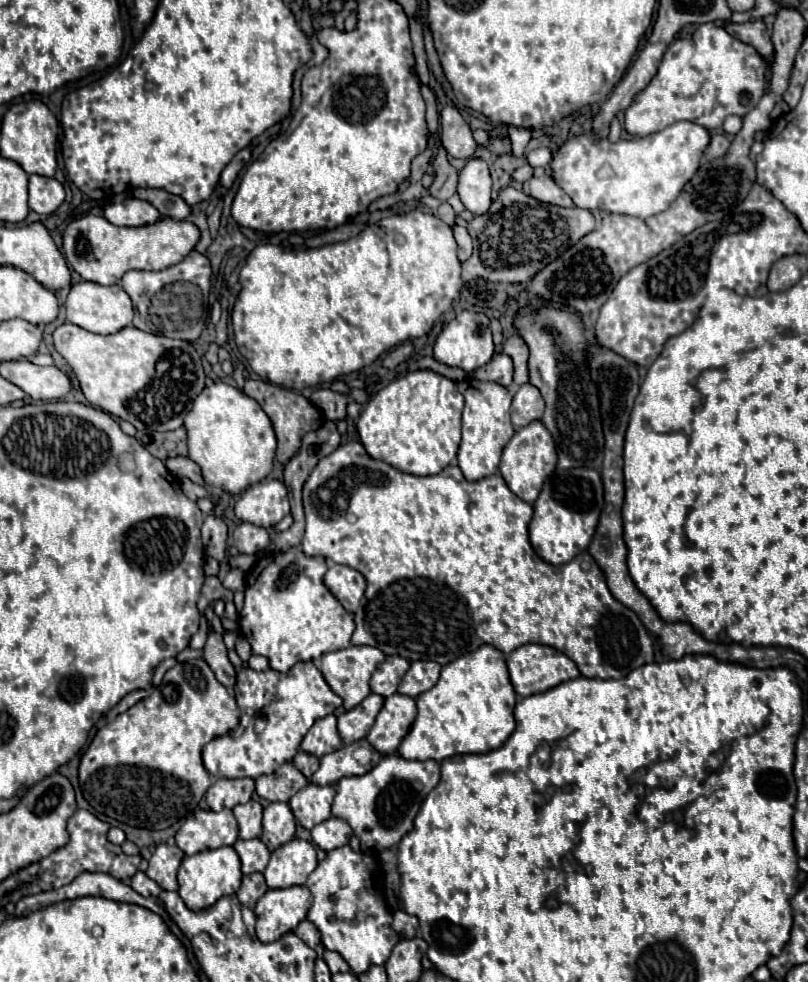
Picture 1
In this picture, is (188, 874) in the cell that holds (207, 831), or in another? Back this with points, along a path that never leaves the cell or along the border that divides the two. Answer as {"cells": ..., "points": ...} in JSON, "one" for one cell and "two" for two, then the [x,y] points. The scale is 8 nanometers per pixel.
{"cells":"two","points":[[186,856],[193,856],[193,854],[198,854],[203,850],[210,850],[215,848],[221,848],[221,846],[233,845]]}

